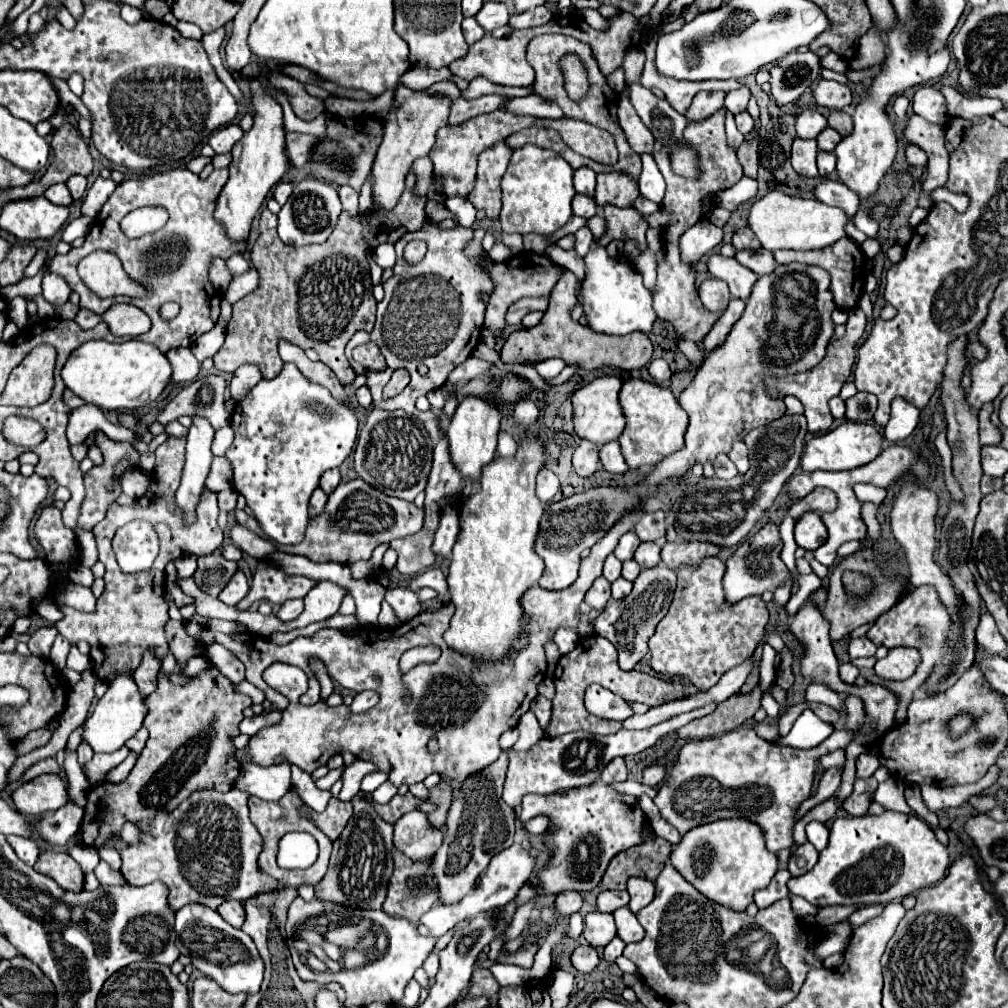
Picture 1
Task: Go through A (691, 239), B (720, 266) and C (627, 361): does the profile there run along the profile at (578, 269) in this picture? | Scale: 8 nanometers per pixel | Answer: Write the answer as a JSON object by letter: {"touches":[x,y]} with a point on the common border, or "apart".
{"A":"apart","B":"apart","C":{"touches":[572,273]}}

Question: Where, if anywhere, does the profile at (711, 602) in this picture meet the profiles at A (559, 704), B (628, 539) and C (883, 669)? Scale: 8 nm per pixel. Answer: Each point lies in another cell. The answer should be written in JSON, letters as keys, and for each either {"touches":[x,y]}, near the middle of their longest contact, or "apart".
{"A":{"touches":[681,678]},"B":"apart","C":"apart"}

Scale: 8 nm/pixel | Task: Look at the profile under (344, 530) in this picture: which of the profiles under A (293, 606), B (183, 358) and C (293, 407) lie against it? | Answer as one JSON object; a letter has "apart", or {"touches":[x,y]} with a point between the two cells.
{"A":"apart","B":"apart","C":{"touches":[299,541]}}

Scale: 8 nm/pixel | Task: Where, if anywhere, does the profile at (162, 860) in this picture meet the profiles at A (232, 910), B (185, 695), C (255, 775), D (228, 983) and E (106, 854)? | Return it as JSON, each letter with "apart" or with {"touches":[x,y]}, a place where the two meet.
{"A":{"touches":[228,899]},"B":{"touches":[183,802]},"C":{"touches":[241,791]},"D":{"touches":[198,903]},"E":{"touches":[121,860]}}

